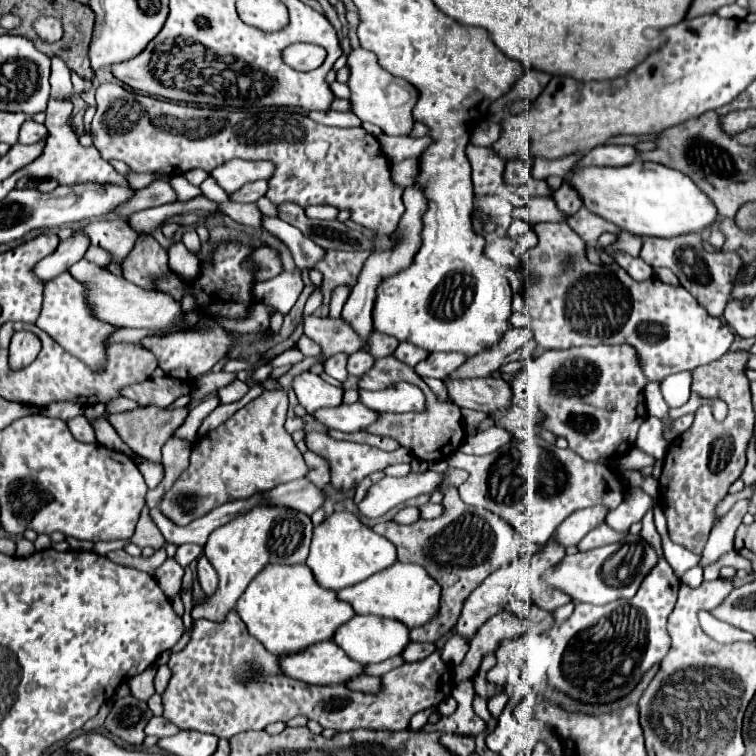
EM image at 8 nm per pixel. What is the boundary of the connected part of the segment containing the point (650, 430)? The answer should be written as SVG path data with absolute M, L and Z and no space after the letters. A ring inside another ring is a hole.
M649 416L645 422L645 428L641 430L641 434L635 440L635 448L647 452L649 456L653 456L655 460L663 460L669 442L663 438L663 426L661 420Z

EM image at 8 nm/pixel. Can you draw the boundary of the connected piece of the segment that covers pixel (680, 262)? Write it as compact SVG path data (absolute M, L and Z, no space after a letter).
M687 234L679 238L645 238L641 248L641 258L649 262L653 268L667 266L671 268L681 286L715 318L721 318L725 312L725 306L731 300L731 292L735 288L735 276L742 266L742 261L737 253L725 251L704 253L704 260L693 260L695 252L701 248L701 236L699 234Z

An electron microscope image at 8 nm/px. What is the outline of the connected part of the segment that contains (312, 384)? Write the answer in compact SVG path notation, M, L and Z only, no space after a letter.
M303 372L293 380L293 390L297 394L299 404L309 412L317 412L319 408L335 408L343 404L343 388L331 386L323 382L317 374Z

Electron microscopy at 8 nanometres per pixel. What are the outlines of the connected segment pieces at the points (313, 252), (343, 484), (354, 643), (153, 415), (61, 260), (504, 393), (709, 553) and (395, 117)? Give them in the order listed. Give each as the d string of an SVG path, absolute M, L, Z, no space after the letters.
M263 216L263 228L269 230L271 234L275 234L293 252L293 258L295 258L295 264L297 264L299 270L313 268L327 254L325 248L321 248L319 244L315 244L299 228L283 222L281 218Z
M307 432L305 434L305 444L311 452L315 452L317 456L321 456L327 464L329 464L329 472L331 472L331 486L335 490L349 490L353 486L357 486L365 476L385 470L391 464L401 464L401 462L409 462L405 448L399 448L395 452L381 452L377 448L371 448L367 444L355 444L355 442L345 442L345 440L335 440L329 434L323 432Z
M355 616L351 618L351 622L343 624L333 642L337 642L339 648L345 650L345 654L349 658L353 658L355 662L365 662L365 664L377 664L383 660L389 660L393 656L403 654L403 650L407 648L407 644L411 642L409 638L409 628L403 626L403 622L393 620L393 618L383 618L383 616Z
M141 406L133 412L123 412L123 414L111 414L109 424L117 430L121 440L139 456L149 462L159 464L161 462L161 448L163 444L175 434L175 430L183 424L187 416L187 408L177 408L177 410L163 410L155 406Z
M81 230L73 232L73 236L65 242L61 242L53 254L49 254L47 258L43 258L35 264L35 276L43 284L57 278L59 274L67 272L71 264L75 264L79 258L83 258L87 248L89 248L89 242L87 242L85 234Z
M469 378L447 380L447 390L451 400L461 408L471 408L493 414L495 410L505 410L511 404L511 386L502 378Z
M739 500L711 530L709 540L701 552L701 562L699 562L701 568L715 564L723 554L733 550L735 530L739 528L741 518L747 514L747 504L749 504L749 500Z
M353 48L347 60L351 68L349 88L351 88L351 104L353 112L361 118L361 122L371 122L379 126L389 136L407 136L413 130L413 108L419 100L417 88L411 86L405 78L397 78L385 68L379 66L377 56L363 48Z

